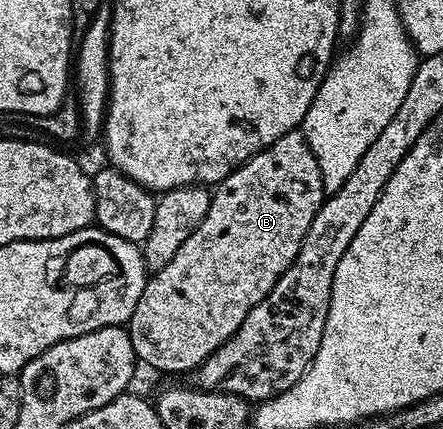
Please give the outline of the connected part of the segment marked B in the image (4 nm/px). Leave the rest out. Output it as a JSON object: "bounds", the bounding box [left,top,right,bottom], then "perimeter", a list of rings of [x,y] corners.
{"bounds":[129,130,324,374],"perimeter":[[[299,130],[277,138],[277,142],[273,142],[265,150],[261,150],[256,156],[246,160],[237,170],[230,172],[222,182],[214,185],[209,202],[209,214],[205,214],[201,226],[197,226],[197,230],[193,230],[193,234],[189,234],[189,238],[185,238],[185,246],[181,246],[181,250],[177,250],[177,254],[173,254],[173,262],[169,262],[169,266],[165,266],[148,279],[145,290],[141,294],[141,302],[137,302],[137,310],[133,310],[129,321],[129,331],[136,361],[143,363],[144,360],[149,367],[156,368],[159,372],[191,374],[196,368],[200,368],[237,331],[241,322],[245,322],[249,310],[253,310],[253,306],[260,304],[269,294],[269,290],[273,290],[277,278],[281,278],[281,274],[285,274],[285,270],[289,270],[293,258],[297,258],[297,254],[301,250],[305,230],[309,230],[309,222],[313,222],[313,214],[317,214],[324,199],[321,166],[317,166],[317,158],[313,158],[313,150],[309,150],[309,142]]]}

